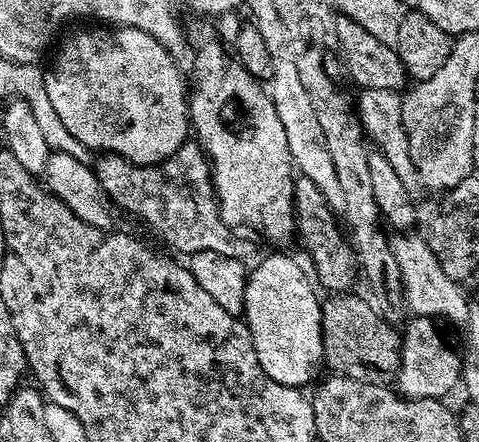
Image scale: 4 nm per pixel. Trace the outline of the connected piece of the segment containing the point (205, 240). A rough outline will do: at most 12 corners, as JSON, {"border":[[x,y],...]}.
{"border":[[186,141],[151,165],[97,154],[109,200],[181,256],[244,259]]}

